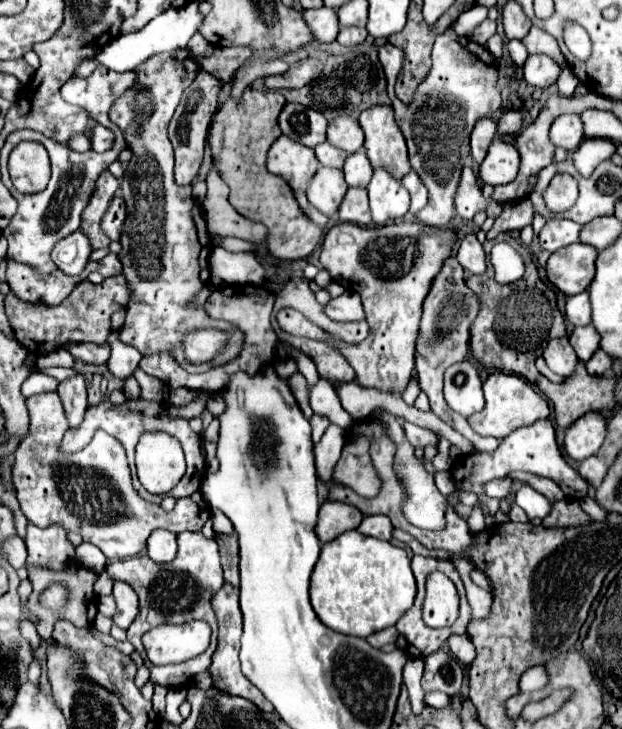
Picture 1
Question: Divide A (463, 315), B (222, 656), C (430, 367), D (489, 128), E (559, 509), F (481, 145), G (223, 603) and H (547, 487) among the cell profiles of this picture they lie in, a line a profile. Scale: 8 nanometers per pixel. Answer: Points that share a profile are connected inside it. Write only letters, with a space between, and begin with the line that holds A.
A C
B G
D F
E
H

